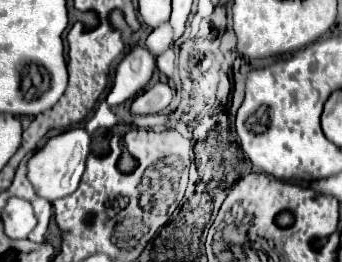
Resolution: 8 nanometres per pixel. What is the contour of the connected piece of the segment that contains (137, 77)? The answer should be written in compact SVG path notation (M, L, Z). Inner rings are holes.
M140 46L130 50L114 74L112 90L106 96L108 106L112 108L120 106L126 100L132 100L134 96L138 96L152 80L154 70L156 70L156 64L150 64L150 60L146 60Z

